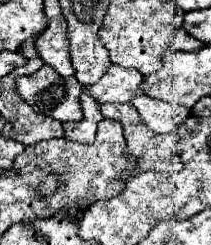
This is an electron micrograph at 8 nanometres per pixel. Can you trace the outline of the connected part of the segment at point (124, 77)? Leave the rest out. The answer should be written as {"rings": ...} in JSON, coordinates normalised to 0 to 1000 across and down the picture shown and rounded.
{"rings":[[[531,261],[521,286],[455,335],[408,359],[408,384],[455,416],[626,416],[673,384],[673,302],[635,278],[578,278]]]}

